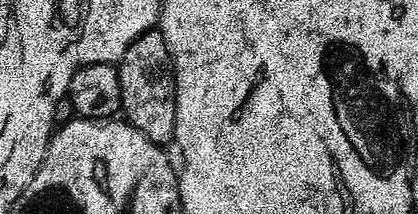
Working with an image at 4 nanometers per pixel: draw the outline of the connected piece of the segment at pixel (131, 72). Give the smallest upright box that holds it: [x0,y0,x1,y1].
[119,30,176,145]

